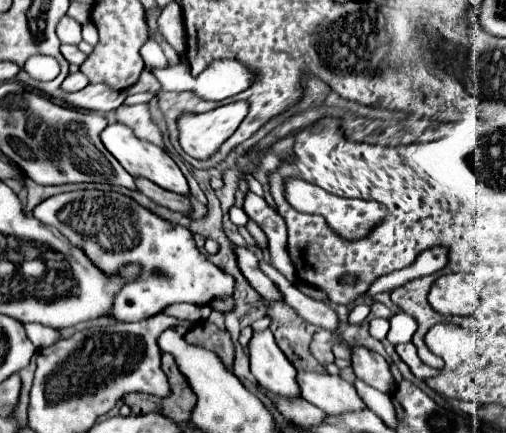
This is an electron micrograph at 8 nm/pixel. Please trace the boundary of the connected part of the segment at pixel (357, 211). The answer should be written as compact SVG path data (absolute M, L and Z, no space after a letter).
M286 178L284 180L284 196L288 200L288 204L297 211L308 214L320 214L326 218L328 226L340 234L342 238L360 238L366 236L384 216L386 216L386 208L378 202L366 202L366 200L346 200L334 194L328 194L326 190L302 180L302 178Z

